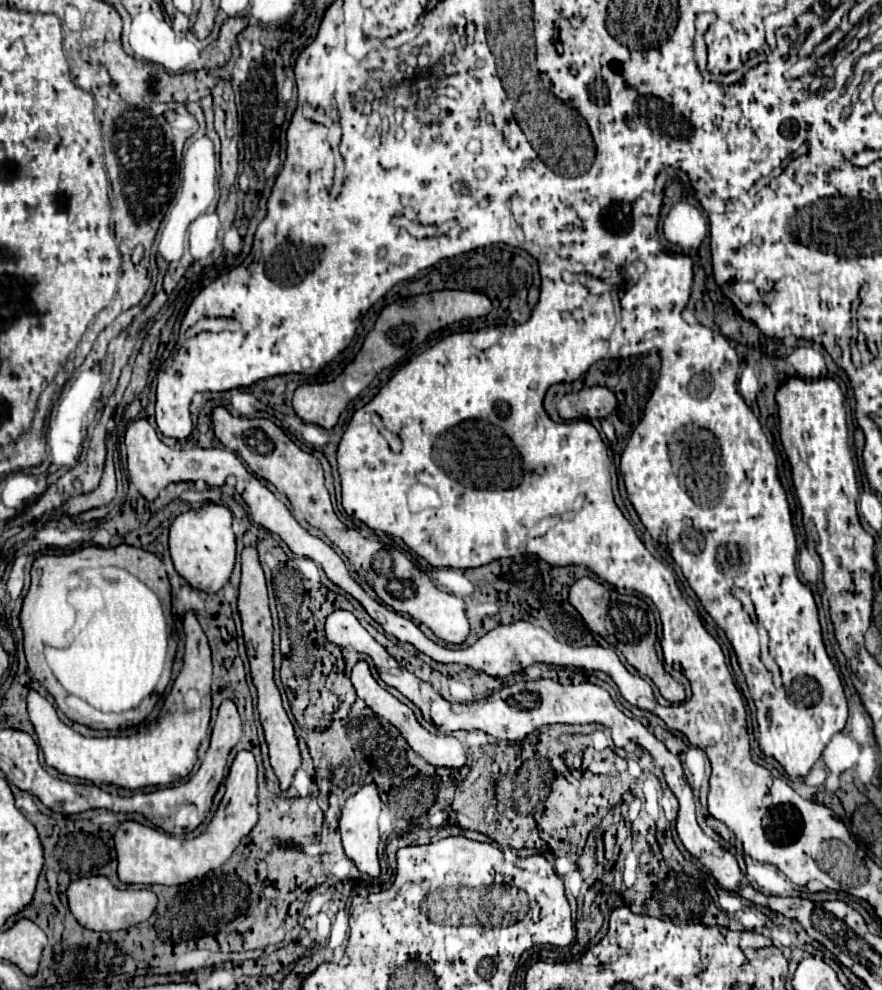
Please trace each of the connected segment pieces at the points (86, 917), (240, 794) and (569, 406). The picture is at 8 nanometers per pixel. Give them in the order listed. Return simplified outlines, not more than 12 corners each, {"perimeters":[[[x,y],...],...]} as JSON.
{"perimeters":[[[107,877],[77,879],[69,909],[91,931],[147,921],[157,895],[117,889]],[[237,753],[215,817],[182,839],[125,821],[119,879],[183,885],[257,825],[257,761]],[[607,387],[567,393],[557,411],[563,419],[607,417],[617,405]]]}

